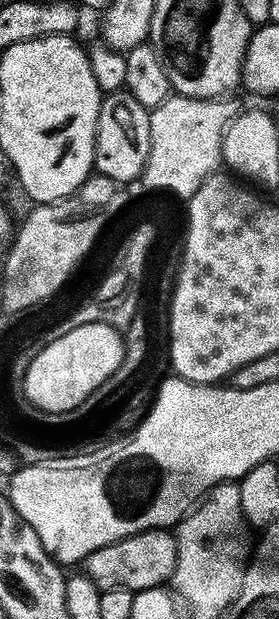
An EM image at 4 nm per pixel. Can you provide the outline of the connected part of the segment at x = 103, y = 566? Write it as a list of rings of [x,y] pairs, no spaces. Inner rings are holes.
[[[151,528],[124,540],[115,540],[89,554],[83,561],[83,571],[101,590],[105,588],[126,588],[135,594],[147,588],[161,587],[171,581],[176,571],[176,538],[171,531]]]

